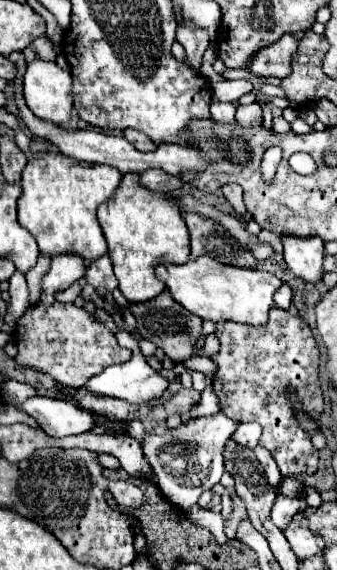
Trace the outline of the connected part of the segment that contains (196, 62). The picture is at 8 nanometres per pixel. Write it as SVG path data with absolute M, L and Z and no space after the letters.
M181 19L179 27L177 27L177 41L187 51L187 61L185 63L191 69L199 71L203 51L209 47L209 35L205 35L205 31L201 31L199 27L189 27L189 23L185 23L185 19Z

